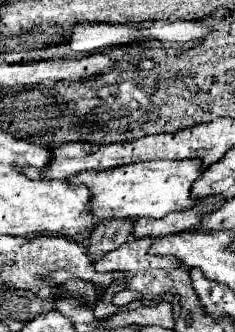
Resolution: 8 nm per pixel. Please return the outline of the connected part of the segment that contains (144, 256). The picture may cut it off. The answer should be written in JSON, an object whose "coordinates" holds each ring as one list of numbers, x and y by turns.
{"coordinates":[[142,238,142,240,130,240,122,244,122,248,116,248,114,252,108,252,102,256,94,268,98,272,124,272,124,274,138,274,146,270,156,268,180,268,182,262,176,256,154,256,150,254,150,246,154,244,154,238]]}

